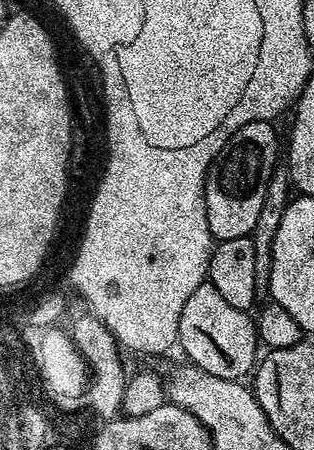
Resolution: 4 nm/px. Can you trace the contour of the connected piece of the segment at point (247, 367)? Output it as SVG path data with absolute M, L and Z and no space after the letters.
M205 280L194 288L194 293L190 300L186 300L186 305L182 308L182 316L178 320L178 346L184 349L184 354L189 363L202 372L210 372L210 376L222 376L222 380L244 380L253 373L254 367L258 362L258 335L253 315L247 310L233 308L224 297L214 288L214 284Z

